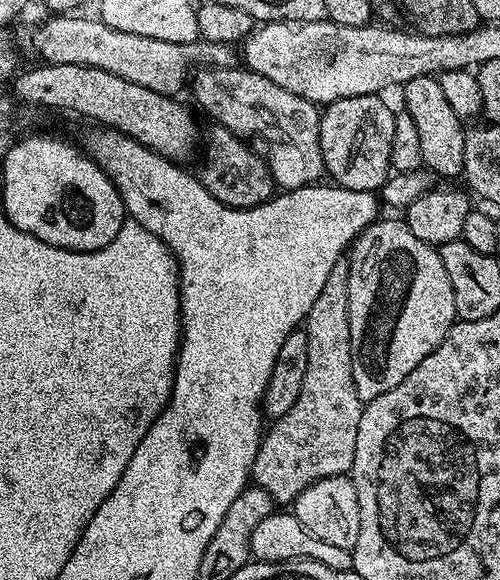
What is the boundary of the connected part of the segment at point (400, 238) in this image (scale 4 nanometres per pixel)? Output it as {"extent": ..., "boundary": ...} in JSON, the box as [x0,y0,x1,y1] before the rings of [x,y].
{"extent":[346,218,457,401],"boundary":[[[377,218],[376,222],[369,225],[361,235],[356,236],[348,259],[348,271],[346,270],[346,282],[348,284],[348,320],[350,321],[350,349],[352,350],[352,372],[354,373],[354,385],[361,401],[367,401],[394,389],[394,385],[401,383],[408,374],[421,363],[448,335],[453,323],[457,322],[456,306],[454,305],[454,289],[450,285],[450,277],[446,277],[446,265],[442,265],[442,257],[437,248],[431,247],[426,241],[418,241],[414,233],[410,233],[407,222],[396,219]]]}

